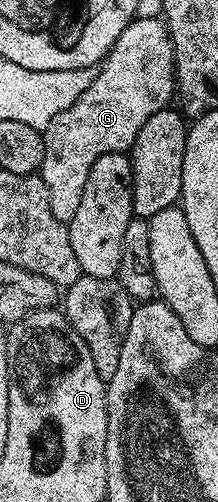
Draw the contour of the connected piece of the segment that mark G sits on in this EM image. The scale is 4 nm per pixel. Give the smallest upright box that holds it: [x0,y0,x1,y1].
[41,17,176,225]

